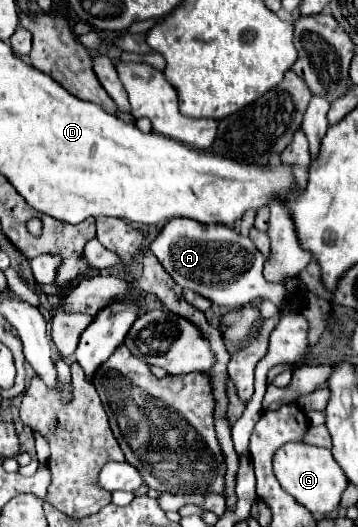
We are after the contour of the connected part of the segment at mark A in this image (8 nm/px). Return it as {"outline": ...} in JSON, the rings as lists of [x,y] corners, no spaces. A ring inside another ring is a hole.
{"outline":[[[169,219],[159,235],[149,245],[153,255],[161,261],[165,271],[183,287],[205,295],[221,307],[237,309],[237,303],[245,303],[255,297],[273,301],[279,309],[285,307],[285,285],[271,285],[263,277],[265,257],[253,245],[249,237],[237,233],[237,229],[221,223],[197,223],[195,219]]]}

